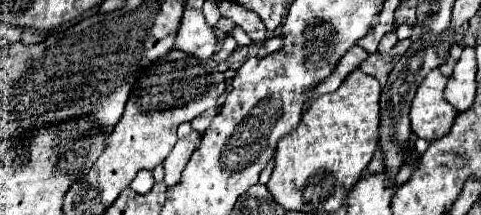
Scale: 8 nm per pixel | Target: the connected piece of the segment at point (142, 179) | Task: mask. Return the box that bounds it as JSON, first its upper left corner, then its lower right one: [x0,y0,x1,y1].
[131,169,153,193]

